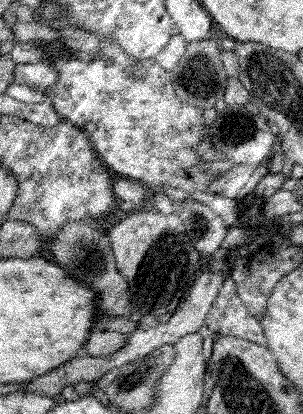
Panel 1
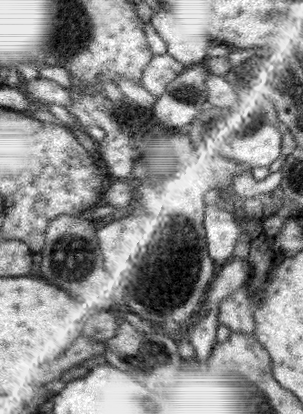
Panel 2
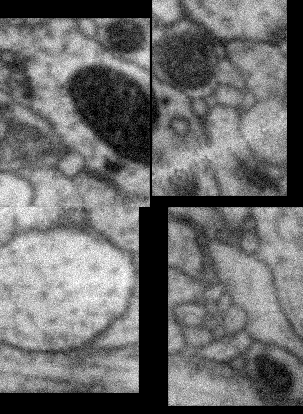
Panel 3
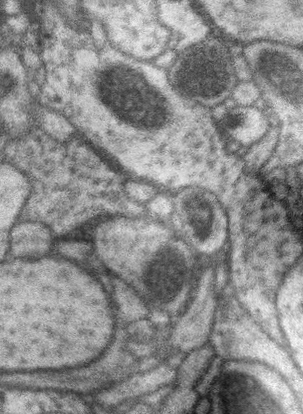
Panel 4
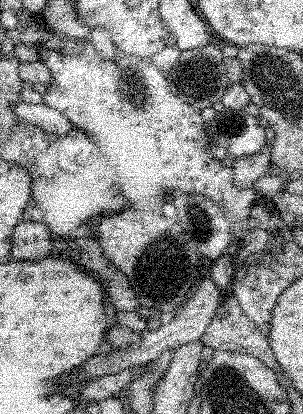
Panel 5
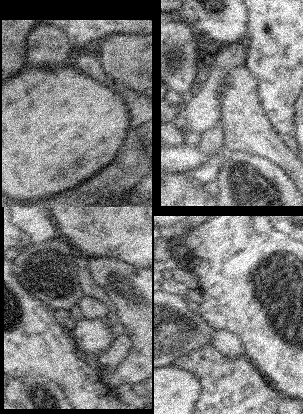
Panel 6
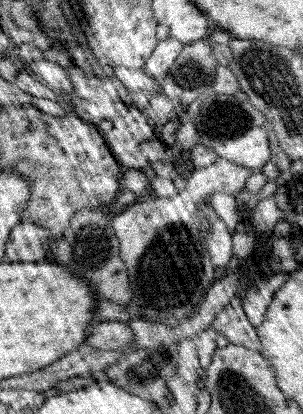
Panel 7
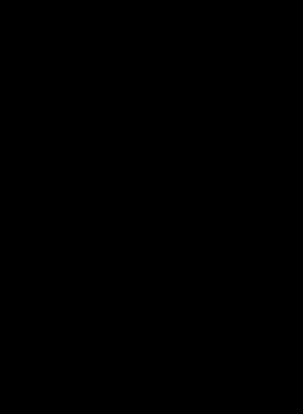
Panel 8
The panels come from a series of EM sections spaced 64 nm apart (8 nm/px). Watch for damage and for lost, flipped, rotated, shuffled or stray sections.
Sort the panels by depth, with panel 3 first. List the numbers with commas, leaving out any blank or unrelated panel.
3, 6, 4, 5, 1, 7, 2

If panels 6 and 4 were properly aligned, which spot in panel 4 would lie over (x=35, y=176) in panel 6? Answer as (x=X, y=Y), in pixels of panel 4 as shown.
(x=30, y=348)

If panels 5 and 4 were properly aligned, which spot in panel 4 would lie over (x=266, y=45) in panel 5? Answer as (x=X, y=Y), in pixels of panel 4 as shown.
(x=269, y=40)

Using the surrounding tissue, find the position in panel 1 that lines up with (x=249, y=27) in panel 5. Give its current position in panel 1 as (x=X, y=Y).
(x=249, y=25)

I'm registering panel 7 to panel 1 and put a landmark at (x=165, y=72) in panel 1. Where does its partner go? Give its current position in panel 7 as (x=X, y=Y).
(x=157, y=73)

